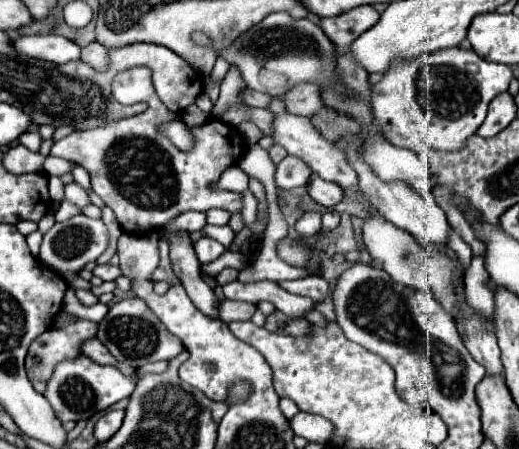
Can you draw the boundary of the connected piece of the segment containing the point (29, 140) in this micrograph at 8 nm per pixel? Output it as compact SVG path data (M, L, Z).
M25 132L21 138L19 138L19 142L23 144L23 146L27 146L29 150L33 150L33 152L37 152L39 150L39 146L41 146L41 136L39 136L39 132Z

